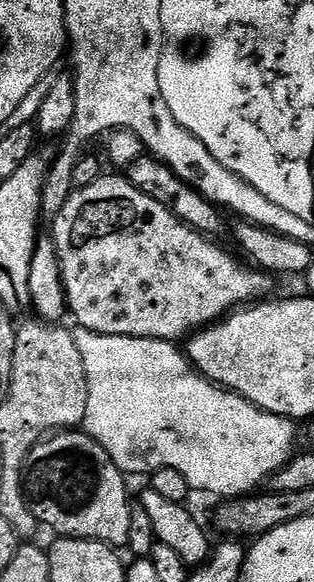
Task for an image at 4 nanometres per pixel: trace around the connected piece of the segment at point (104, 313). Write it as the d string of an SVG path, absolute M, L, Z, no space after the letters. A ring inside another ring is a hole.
M104 174L90 186L75 189L62 206L60 213L51 221L52 234L50 234L50 241L56 250L57 260L60 263L64 296L67 300L67 311L70 316L72 312L73 318L76 319L75 323L79 327L91 332L97 332L103 336L129 336L130 338L180 342L180 339L183 341L185 338L191 337L193 334L207 328L208 325L214 324L217 320L237 311L241 306L263 301L271 293L268 291L271 290L274 280L269 273L262 272L259 268L249 266L247 263L244 263L245 265L239 264L226 249L219 248L216 245L219 243L215 239L203 236L200 232L195 232L190 226L186 226L178 218L174 218L174 214L170 214L170 210L166 210L166 206L162 206L158 202L154 202L154 198L142 194L142 190L135 188L123 175L112 175L116 176Z

